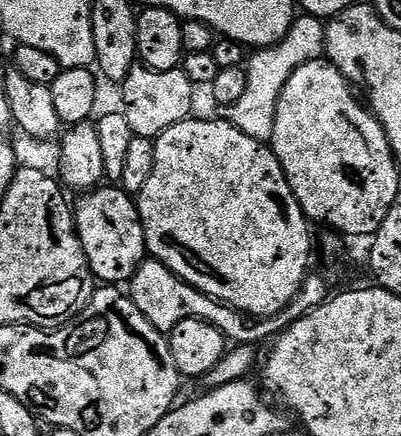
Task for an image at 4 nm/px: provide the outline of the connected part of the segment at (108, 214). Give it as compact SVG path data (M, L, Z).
M101 185L81 194L79 199L80 204L77 202L74 207L76 232L82 241L82 249L86 253L93 276L104 285L127 284L146 258L144 226L140 220L140 209L137 200L116 185Z

